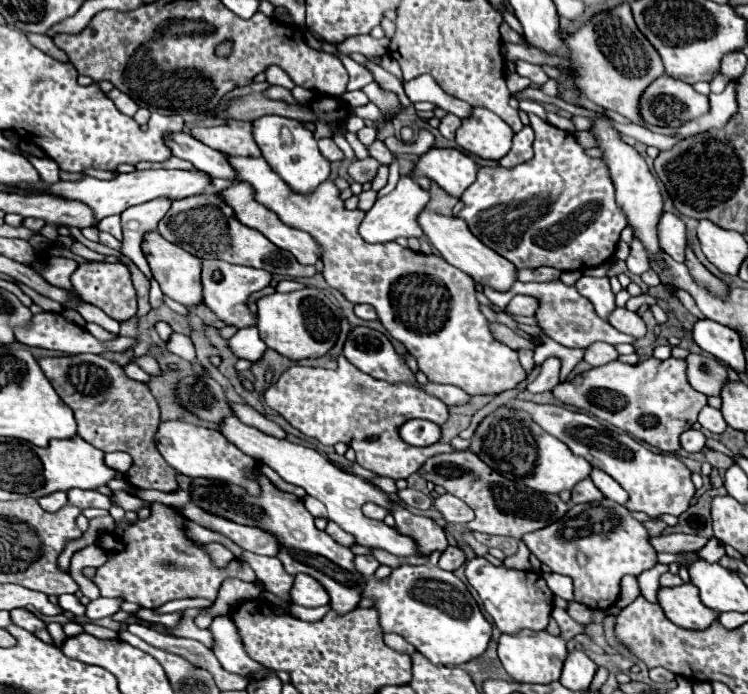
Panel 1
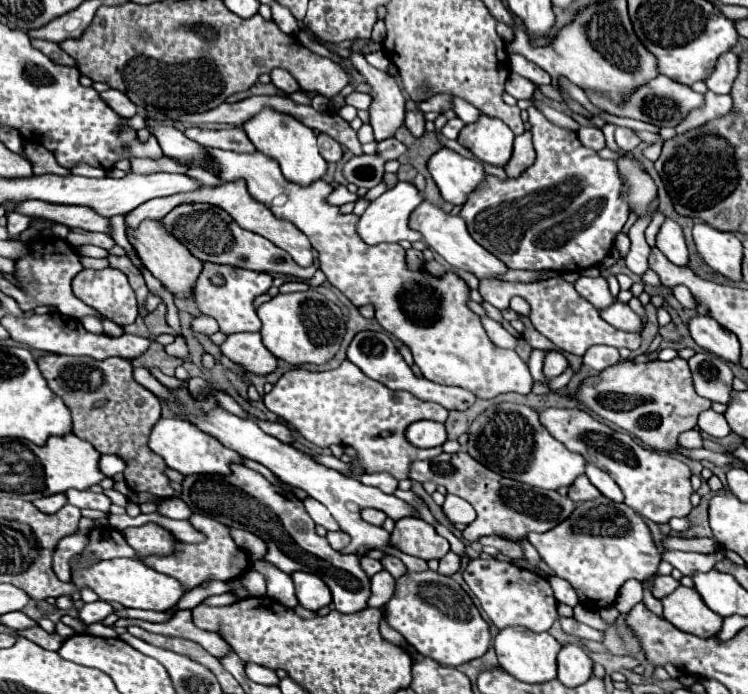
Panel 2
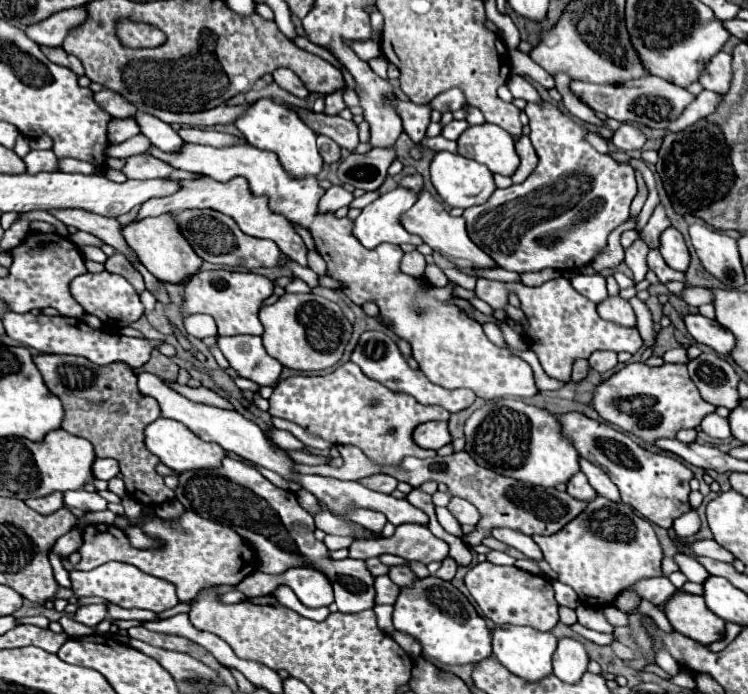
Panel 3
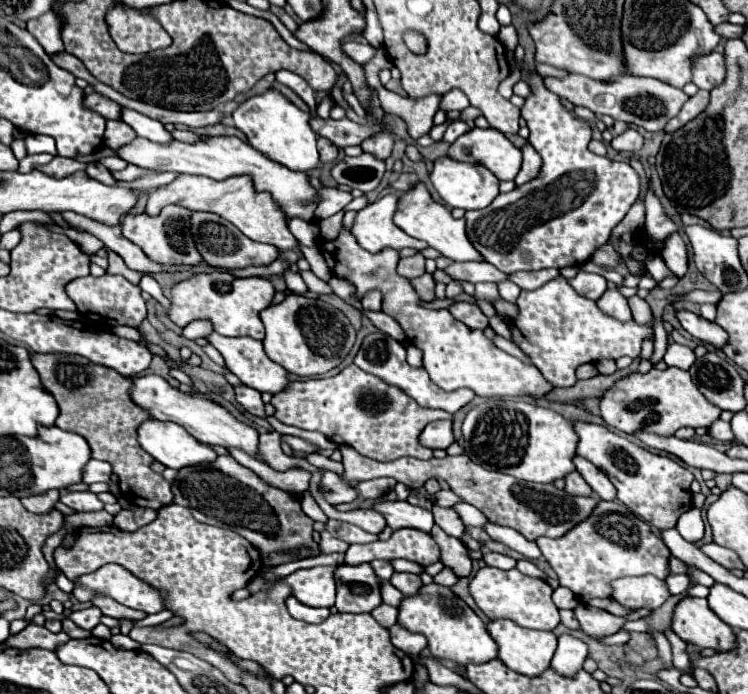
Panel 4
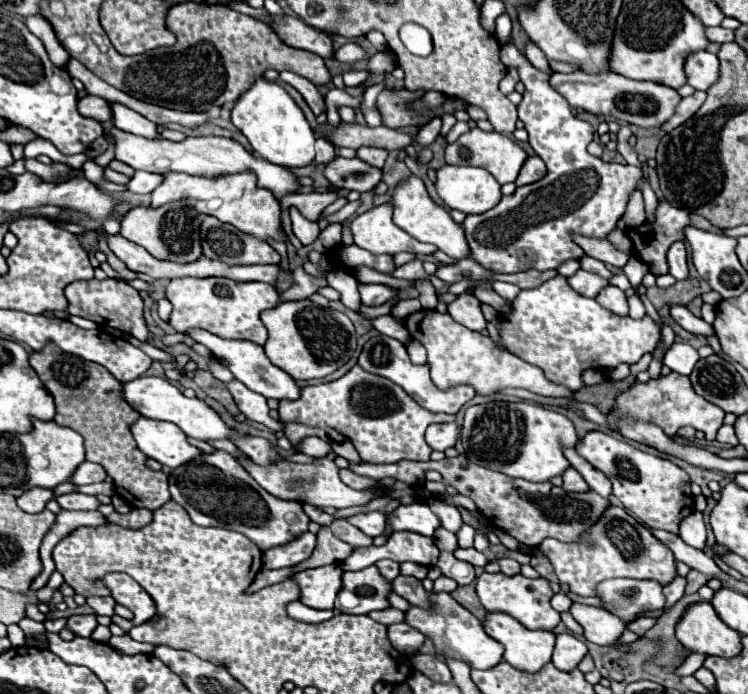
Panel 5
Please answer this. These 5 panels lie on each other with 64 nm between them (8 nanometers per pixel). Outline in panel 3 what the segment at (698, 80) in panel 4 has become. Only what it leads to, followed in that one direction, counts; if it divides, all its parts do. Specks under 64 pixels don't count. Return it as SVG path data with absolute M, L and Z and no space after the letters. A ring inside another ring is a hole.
M718 52L710 62L706 72L700 76L700 84L712 92L726 94L732 82L732 54Z

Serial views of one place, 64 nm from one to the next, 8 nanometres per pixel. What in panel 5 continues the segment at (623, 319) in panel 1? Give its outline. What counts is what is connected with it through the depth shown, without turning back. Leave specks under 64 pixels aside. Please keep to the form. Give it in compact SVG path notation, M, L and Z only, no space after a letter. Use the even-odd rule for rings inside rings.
M608 284L608 286L596 296L596 302L598 302L602 308L606 308L606 310L618 314L618 316L628 316L626 296L624 296L624 292L622 292L620 288L616 288L616 286L612 286L612 284Z

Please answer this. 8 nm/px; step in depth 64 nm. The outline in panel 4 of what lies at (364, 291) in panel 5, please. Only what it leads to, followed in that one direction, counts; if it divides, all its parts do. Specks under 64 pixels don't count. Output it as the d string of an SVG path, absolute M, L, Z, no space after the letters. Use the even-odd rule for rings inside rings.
M370 292L362 298L362 308L370 310L370 312L376 312L376 310L380 310L380 300L382 300L382 296L378 292Z

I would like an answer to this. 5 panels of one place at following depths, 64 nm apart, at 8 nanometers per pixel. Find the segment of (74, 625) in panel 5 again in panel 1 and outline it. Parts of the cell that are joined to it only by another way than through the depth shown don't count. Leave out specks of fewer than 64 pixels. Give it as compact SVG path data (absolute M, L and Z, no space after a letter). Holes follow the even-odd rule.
M96 598L86 606L86 616L90 620L100 620L106 616L112 616L120 610L120 606L124 604L124 598Z

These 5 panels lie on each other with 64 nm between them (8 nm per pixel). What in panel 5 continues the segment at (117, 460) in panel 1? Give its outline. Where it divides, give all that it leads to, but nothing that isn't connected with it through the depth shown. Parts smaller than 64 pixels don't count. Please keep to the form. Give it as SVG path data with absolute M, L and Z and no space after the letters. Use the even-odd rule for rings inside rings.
M84 462L76 470L76 476L70 480L74 484L94 484L94 482L104 482L108 478L104 466L94 464L94 462Z

